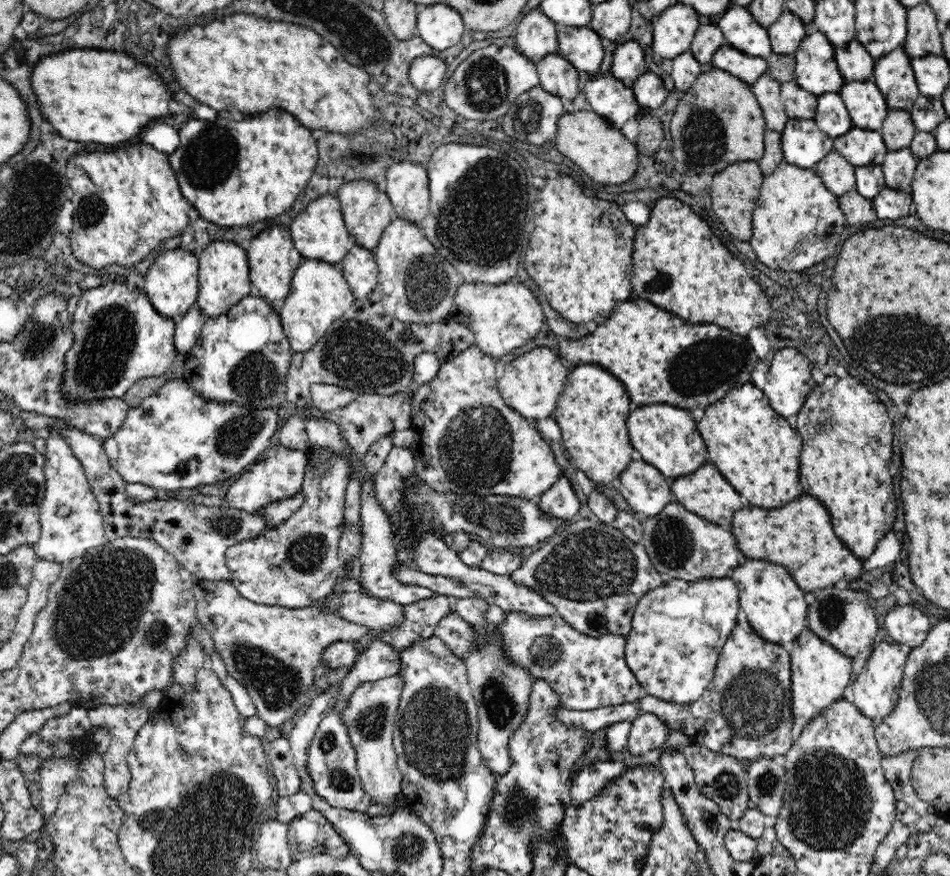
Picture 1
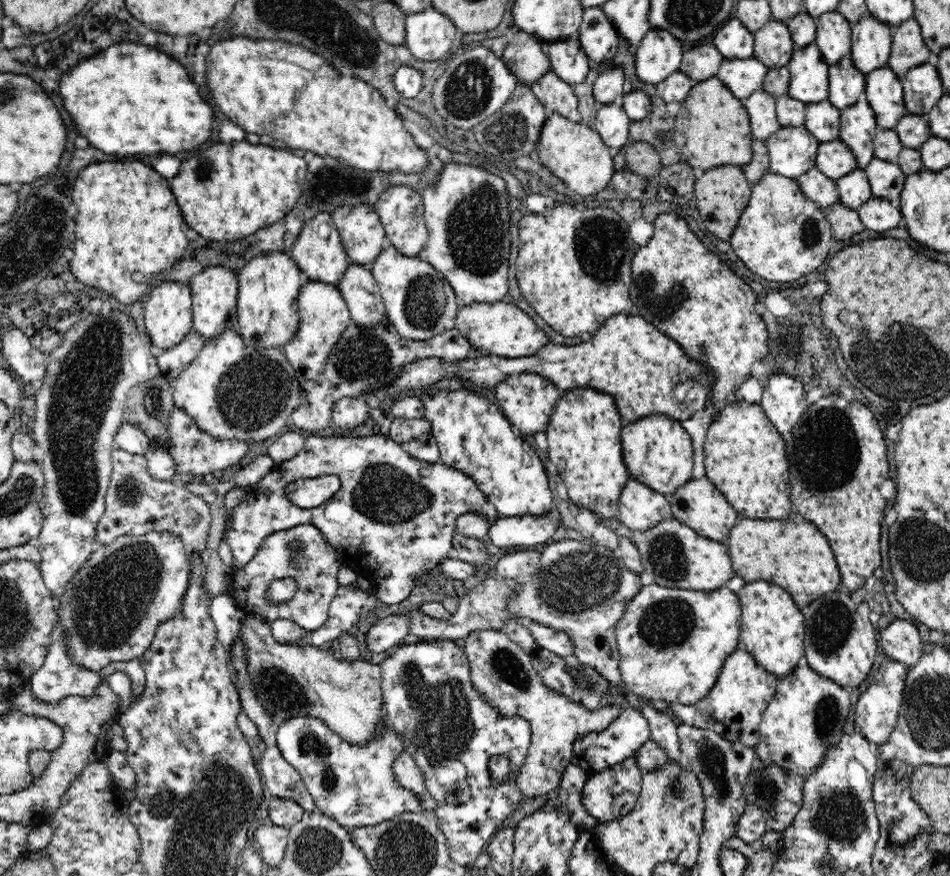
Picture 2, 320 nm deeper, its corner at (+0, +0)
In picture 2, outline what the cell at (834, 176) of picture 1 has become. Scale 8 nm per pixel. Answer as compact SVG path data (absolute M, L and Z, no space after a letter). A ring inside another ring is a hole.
M816 166L808 170L806 174L796 177L794 181L798 183L798 189L804 193L804 197L816 203L820 209L838 201L835 180L826 177Z

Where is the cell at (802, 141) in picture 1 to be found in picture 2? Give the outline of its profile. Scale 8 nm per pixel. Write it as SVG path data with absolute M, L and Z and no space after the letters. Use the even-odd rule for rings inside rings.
M804 126L781 127L765 143L772 173L795 179L815 166L819 142Z

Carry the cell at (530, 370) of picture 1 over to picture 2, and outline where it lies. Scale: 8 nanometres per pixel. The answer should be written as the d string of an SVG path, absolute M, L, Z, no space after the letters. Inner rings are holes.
M514 374L505 381L499 382L494 387L494 392L502 414L523 437L532 437L546 432L554 405L563 393L552 381L538 374Z

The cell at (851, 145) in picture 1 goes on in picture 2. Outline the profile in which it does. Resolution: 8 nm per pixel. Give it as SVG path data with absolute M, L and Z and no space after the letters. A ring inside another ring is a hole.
M838 138L818 144L814 164L822 174L836 181L856 169L856 157Z

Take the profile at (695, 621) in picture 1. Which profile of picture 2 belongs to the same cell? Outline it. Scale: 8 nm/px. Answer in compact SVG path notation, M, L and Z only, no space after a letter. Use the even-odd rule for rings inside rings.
M656 583L642 586L624 604L624 614L615 626L622 680L640 698L693 705L716 684L725 660L737 649L740 631L741 603L739 596L728 587L697 591L666 588Z

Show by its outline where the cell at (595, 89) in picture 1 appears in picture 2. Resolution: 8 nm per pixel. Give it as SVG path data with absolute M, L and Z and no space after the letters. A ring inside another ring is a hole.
M619 104L598 106L594 118L596 123L593 128L598 131L606 147L617 152L626 147L632 121Z

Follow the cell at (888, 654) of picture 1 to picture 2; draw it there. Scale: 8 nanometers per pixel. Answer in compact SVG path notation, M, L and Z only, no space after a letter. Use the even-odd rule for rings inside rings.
M883 661L878 672L874 674L874 680L864 692L861 692L855 708L855 726L860 734L872 744L874 748L888 742L892 731L895 729L903 694L905 691L905 678L909 671L908 666L898 661Z

